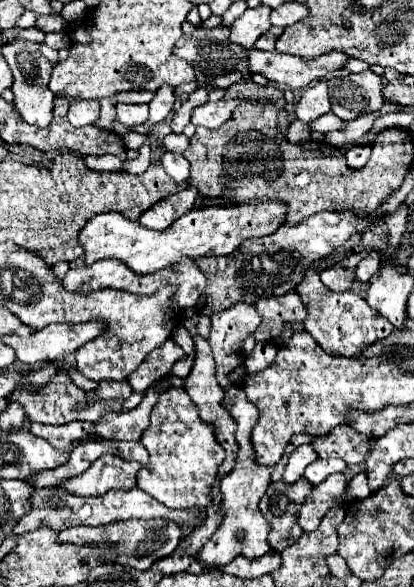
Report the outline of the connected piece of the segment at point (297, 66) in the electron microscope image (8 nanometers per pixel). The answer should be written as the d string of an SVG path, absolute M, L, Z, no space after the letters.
M249 49L249 73L259 73L269 81L287 85L291 89L303 89L311 81L317 81L331 71L343 69L347 59L349 57L339 51L329 51L317 59L305 59L279 51Z

